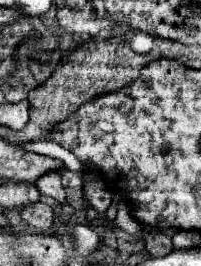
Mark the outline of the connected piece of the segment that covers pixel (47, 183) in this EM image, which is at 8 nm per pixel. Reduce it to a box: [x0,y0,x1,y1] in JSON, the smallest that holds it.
[37,172,65,202]

